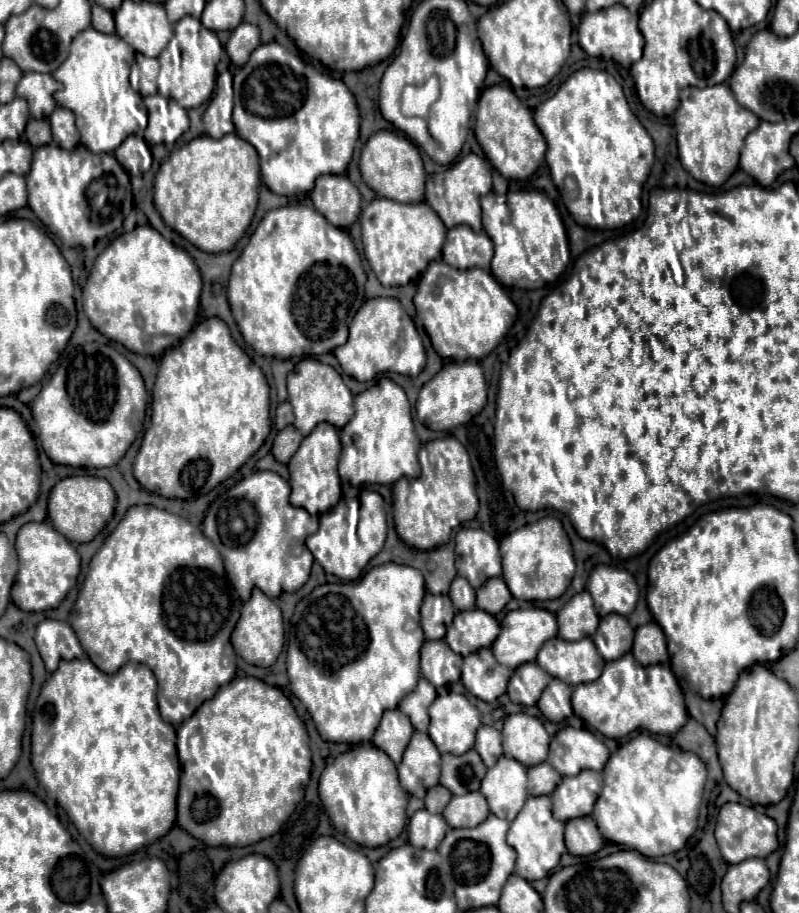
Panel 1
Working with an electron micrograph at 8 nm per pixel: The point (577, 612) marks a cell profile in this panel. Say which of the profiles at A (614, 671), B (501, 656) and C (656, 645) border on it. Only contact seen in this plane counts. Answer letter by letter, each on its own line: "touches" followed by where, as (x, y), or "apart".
A: apart
B: touches (557, 624)
C: apart

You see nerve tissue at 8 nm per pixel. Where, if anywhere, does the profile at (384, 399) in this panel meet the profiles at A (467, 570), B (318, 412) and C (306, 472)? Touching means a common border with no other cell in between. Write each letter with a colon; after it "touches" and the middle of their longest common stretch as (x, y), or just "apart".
A: apart
B: touches (353, 413)
C: touches (338, 457)

